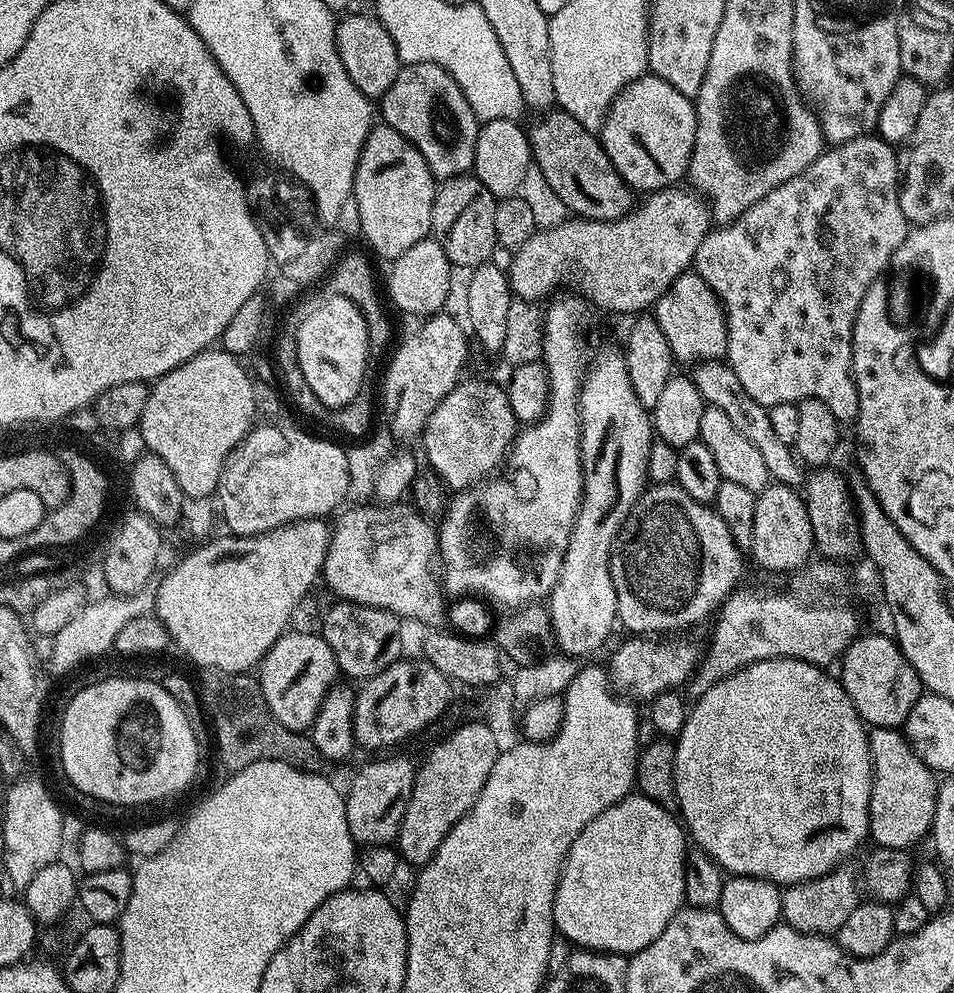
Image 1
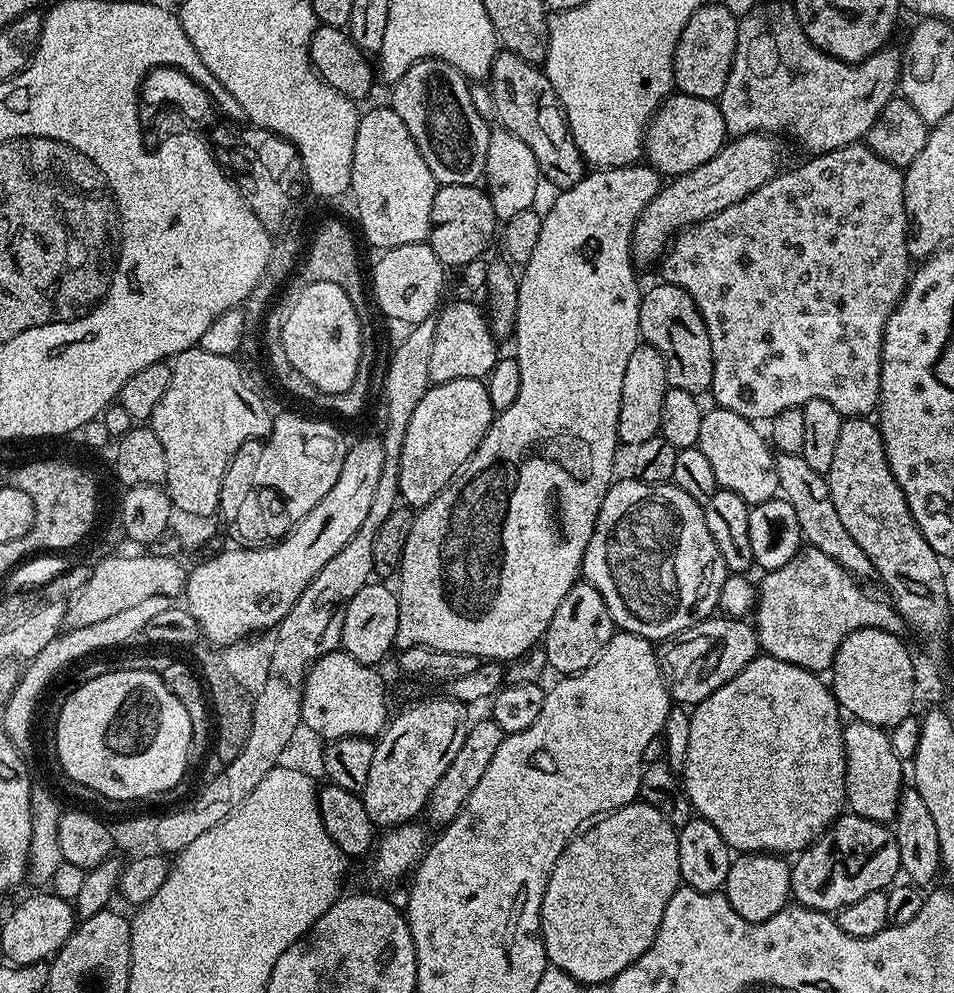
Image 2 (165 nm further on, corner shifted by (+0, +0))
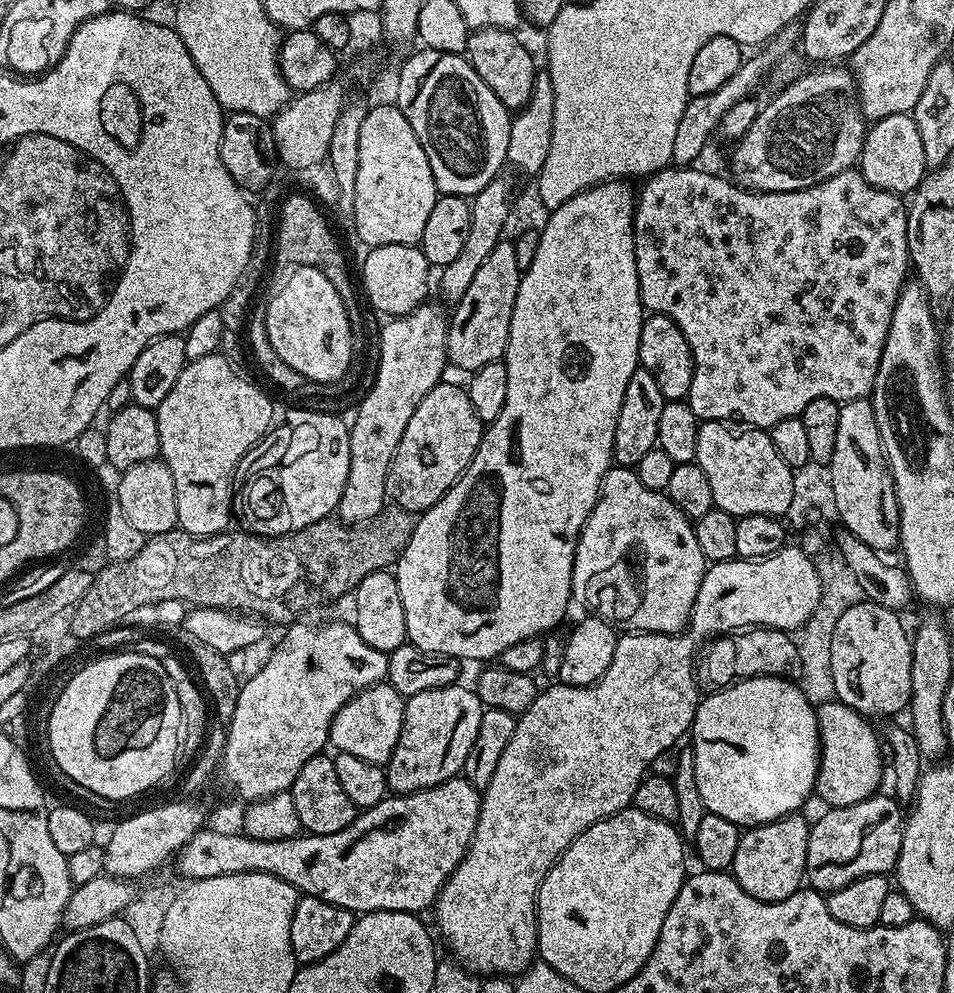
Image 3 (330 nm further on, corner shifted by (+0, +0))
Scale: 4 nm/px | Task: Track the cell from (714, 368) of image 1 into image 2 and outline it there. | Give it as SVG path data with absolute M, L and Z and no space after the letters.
M776 452L776 469L778 470L778 482L780 483L779 495L794 506L794 514L798 514L798 526L800 535L811 547L822 550L838 566L842 566L858 582L869 582L877 579L874 570L874 562L866 558L866 553L862 551L862 546L850 538L846 531L846 526L842 526L842 521L838 519L838 510L834 507L834 502L830 498L828 489L828 477L823 472L814 470L806 466L803 456Z

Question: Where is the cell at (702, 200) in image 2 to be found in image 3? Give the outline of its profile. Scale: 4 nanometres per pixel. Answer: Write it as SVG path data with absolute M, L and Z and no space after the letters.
M820 66L817 72L798 77L757 111L754 126L733 147L731 175L735 183L754 192L793 192L826 182L826 178L849 171L859 161L866 117L860 109L855 76L847 67L840 67L844 66Z

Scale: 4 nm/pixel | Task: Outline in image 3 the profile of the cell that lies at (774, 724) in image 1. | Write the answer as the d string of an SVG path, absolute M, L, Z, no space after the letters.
M751 676L748 680L738 680L727 688L712 690L701 699L696 706L696 717L690 729L690 751L694 758L694 782L698 782L698 794L702 794L705 812L718 814L718 818L726 818L734 822L742 830L757 828L760 824L769 824L783 816L799 813L808 799L813 799L816 791L816 775L820 765L820 731L816 708L807 700L799 683L782 676Z

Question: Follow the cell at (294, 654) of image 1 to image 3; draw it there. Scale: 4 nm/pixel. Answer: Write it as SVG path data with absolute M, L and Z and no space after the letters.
M387 682L362 690L354 698L350 698L350 702L342 706L342 710L338 710L330 726L329 745L336 752L354 754L354 758L362 758L371 764L387 765L402 734L405 703L405 697L400 696L398 690L394 690Z

